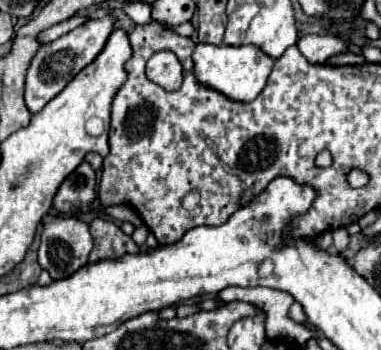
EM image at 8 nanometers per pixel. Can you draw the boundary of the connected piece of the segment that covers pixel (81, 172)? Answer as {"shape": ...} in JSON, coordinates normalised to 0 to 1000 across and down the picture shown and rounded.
{"shape":[[[218,460],[155,534],[139,586],[160,609],[228,603],[234,580],[249,569],[249,489],[228,460]]]}

